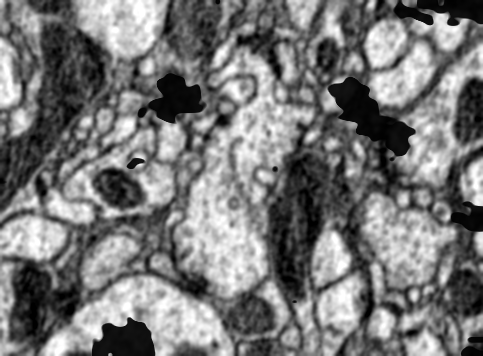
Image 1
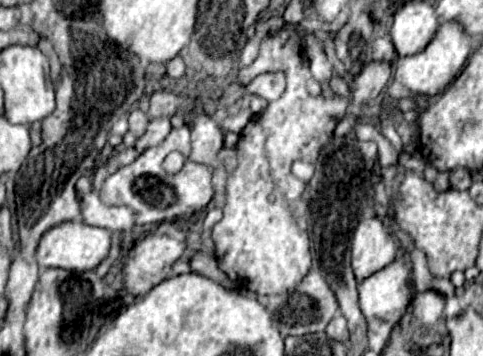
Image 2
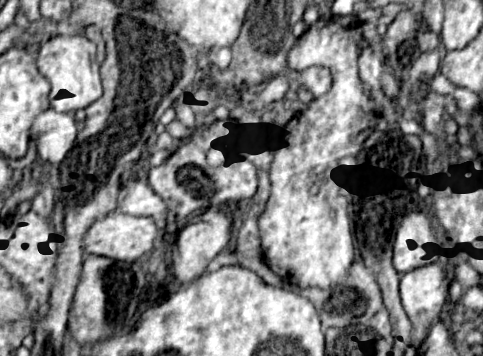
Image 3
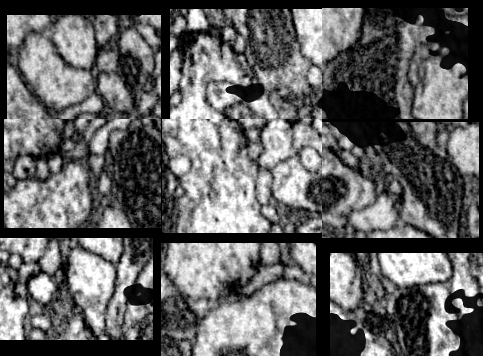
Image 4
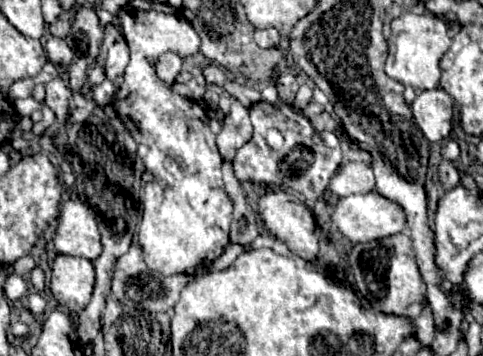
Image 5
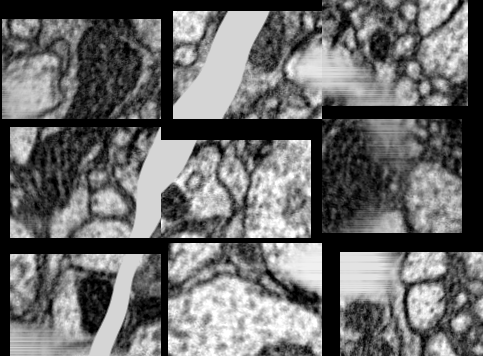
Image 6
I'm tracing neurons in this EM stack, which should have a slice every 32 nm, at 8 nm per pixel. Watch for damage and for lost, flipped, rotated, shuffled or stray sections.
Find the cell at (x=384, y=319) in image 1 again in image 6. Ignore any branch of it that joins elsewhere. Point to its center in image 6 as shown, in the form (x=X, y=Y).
(x=482, y=307)

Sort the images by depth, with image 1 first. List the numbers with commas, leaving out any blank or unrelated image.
1, 2, 4, 3, 5, 6

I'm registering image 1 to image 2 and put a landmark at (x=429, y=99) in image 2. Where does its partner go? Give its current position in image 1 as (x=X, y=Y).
(x=397, y=113)

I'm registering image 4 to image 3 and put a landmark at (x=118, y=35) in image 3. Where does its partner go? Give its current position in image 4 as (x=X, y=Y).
(x=396, y=53)

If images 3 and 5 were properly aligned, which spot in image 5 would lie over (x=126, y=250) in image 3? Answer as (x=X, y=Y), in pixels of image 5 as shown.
(x=366, y=229)

